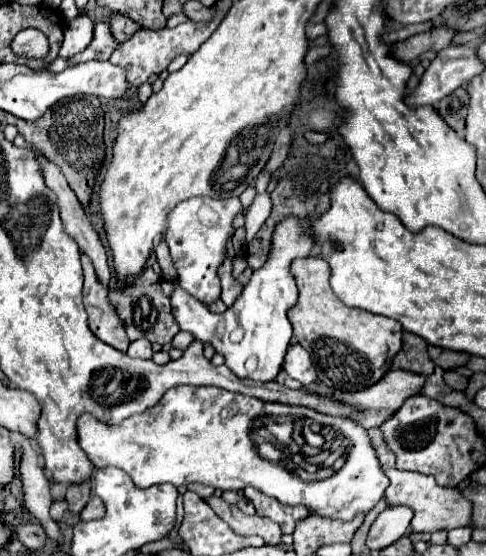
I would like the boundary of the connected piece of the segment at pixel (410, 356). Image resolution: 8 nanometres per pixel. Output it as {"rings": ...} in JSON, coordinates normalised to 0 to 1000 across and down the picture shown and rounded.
{"rings":[[[835,599],[827,603],[827,628],[819,631],[819,638],[811,638],[807,646],[807,664],[827,664],[827,667],[848,667],[872,678],[885,678],[893,667],[893,653],[885,649],[881,635],[877,635],[881,617],[872,610],[864,610],[852,599]]]}

